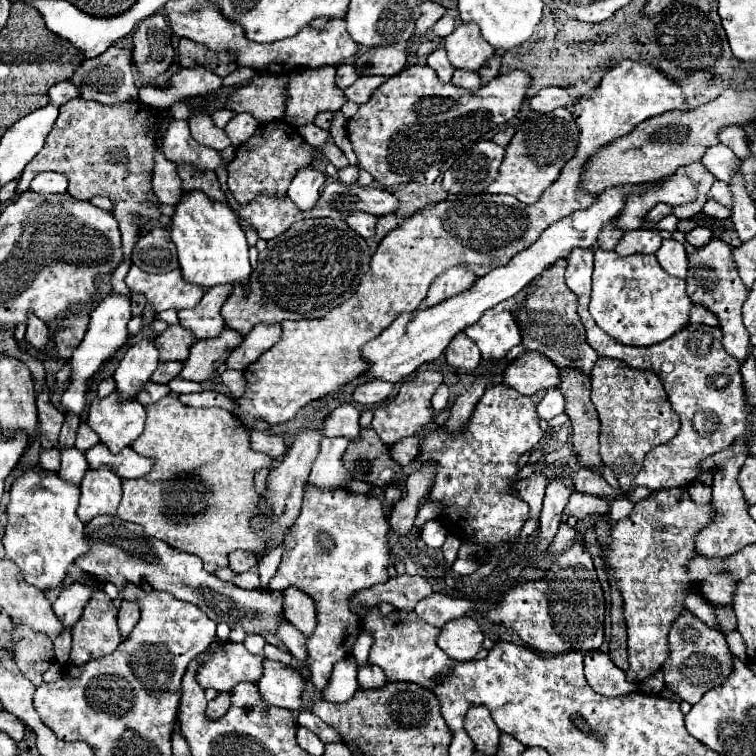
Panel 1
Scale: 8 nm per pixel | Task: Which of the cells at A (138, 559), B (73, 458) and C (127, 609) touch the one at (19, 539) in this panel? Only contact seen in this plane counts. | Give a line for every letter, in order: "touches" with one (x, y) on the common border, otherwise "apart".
A: touches (85, 541)
B: touches (66, 481)
C: apart

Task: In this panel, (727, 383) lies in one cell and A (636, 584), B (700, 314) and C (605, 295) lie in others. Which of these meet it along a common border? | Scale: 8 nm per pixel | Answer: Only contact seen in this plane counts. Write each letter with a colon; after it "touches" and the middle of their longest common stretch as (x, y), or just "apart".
A: touches (671, 488)
B: touches (704, 324)
C: touches (609, 334)

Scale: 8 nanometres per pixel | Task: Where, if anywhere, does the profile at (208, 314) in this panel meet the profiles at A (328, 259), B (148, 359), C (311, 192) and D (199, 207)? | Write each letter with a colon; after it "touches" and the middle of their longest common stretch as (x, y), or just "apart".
A: touches (222, 306)
B: apart
C: apart
D: touches (218, 285)

